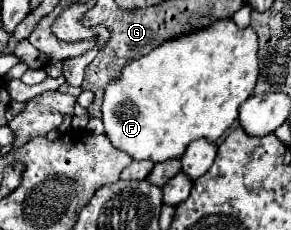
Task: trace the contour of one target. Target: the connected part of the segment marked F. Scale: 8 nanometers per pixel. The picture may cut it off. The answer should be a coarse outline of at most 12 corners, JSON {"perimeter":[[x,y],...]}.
{"perimeter":[[232,18],[166,40],[104,92],[134,160],[216,142],[258,80]]}

